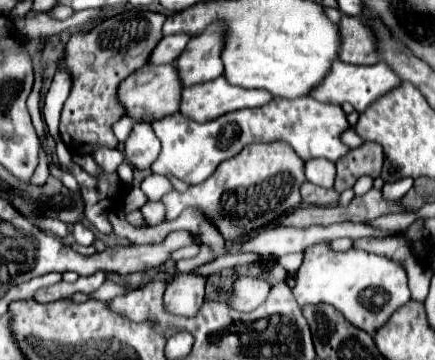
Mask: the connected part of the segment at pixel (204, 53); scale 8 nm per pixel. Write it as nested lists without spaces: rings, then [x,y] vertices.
[[[215,21],[201,35],[189,41],[187,49],[175,61],[181,83],[185,87],[205,83],[209,79],[217,79],[223,75],[221,51],[227,41],[227,23]]]

